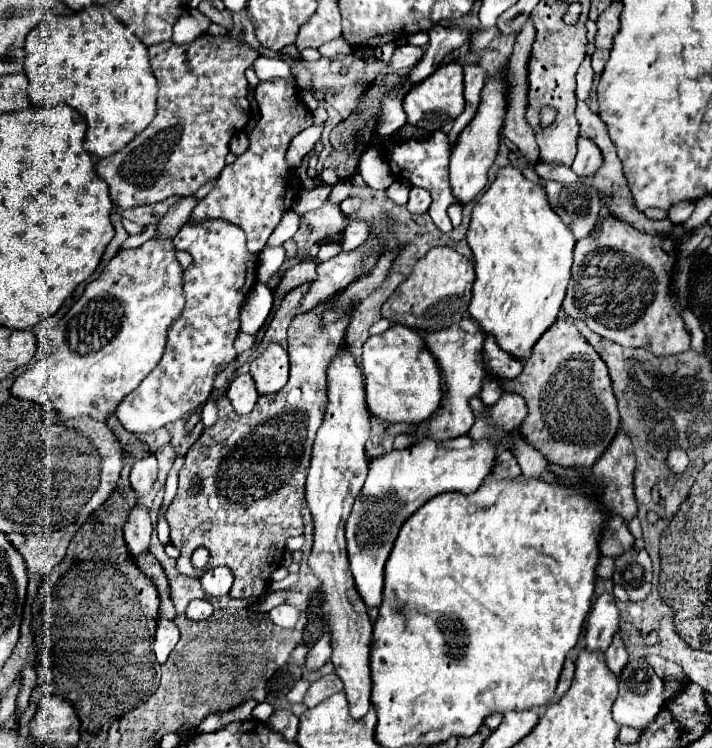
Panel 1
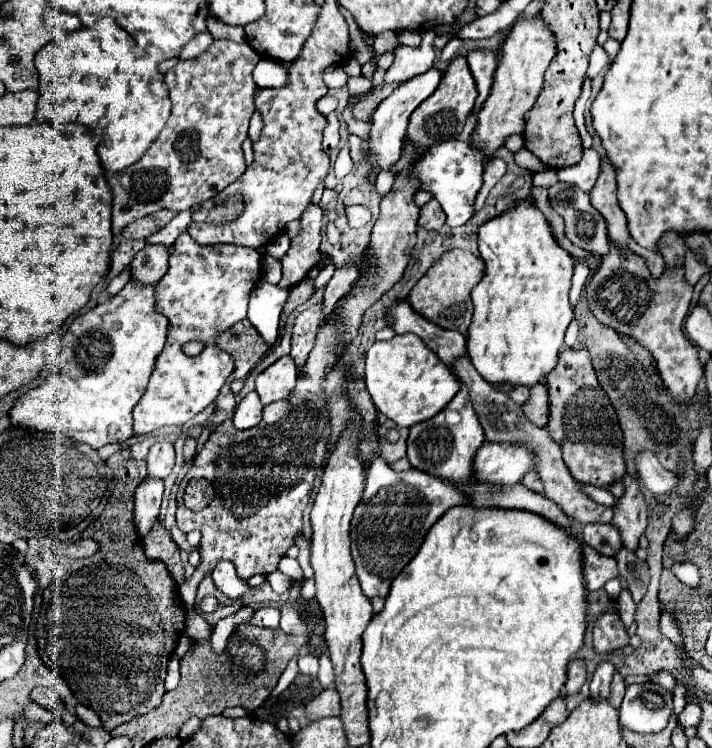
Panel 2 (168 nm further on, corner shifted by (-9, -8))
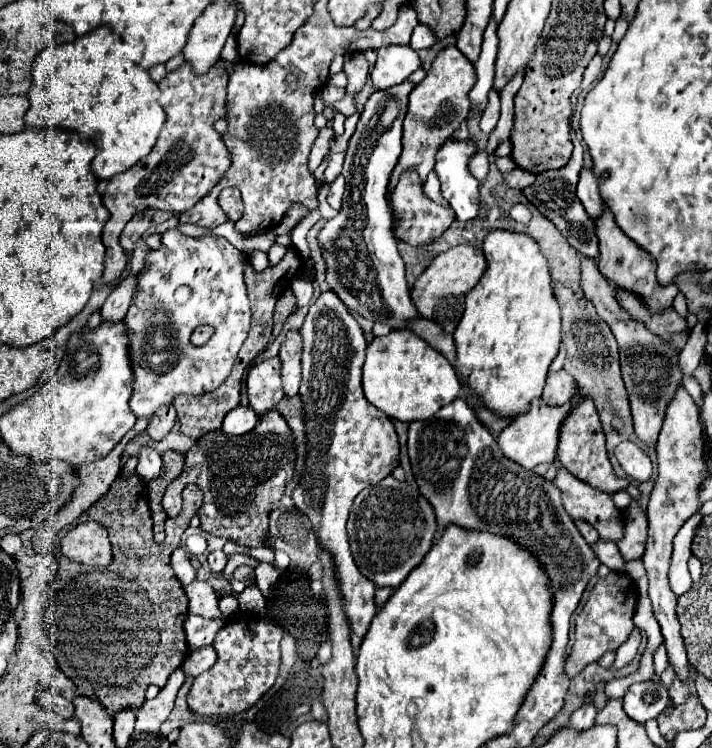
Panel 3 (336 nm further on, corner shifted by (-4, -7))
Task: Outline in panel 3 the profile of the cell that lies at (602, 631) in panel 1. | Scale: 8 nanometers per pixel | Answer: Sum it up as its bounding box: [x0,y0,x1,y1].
[568,703,596,731]

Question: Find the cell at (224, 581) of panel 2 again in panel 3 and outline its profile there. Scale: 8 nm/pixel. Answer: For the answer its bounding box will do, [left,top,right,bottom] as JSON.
[208,551,226,573]

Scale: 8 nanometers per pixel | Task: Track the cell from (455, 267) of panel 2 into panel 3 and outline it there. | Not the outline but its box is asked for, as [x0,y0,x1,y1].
[410,245,486,333]

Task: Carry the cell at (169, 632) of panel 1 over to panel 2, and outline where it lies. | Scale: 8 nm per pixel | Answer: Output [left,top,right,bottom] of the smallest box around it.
[165,654,180,691]

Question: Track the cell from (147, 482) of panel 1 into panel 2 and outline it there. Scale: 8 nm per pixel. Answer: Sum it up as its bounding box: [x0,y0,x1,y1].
[147,442,175,478]

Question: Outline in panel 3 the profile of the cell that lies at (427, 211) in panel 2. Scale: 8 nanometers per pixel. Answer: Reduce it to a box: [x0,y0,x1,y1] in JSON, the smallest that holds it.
[388,169,456,247]

